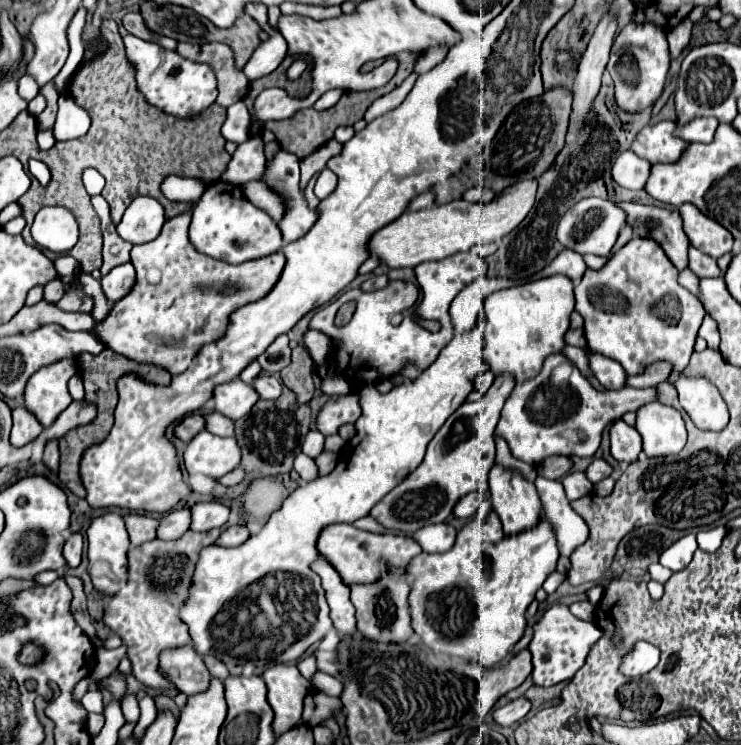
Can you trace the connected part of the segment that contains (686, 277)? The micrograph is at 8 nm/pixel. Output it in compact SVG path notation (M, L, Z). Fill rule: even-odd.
M682 270L680 272L680 284L684 286L684 288L688 288L692 294L696 292L698 294L698 298L700 298L700 288L698 288L698 284L700 284L700 278L696 276L696 274L692 274L692 270Z

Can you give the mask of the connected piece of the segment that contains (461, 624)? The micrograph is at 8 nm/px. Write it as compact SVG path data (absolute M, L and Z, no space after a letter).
M544 516L532 530L506 536L498 544L466 540L464 526L452 550L444 554L422 552L410 562L412 628L432 652L492 668L524 636L526 608L548 574L556 572L556 564L558 548Z

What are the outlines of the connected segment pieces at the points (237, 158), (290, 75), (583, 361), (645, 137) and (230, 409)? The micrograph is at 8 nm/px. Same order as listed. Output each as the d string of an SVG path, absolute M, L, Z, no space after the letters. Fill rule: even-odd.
M254 134L248 138L248 142L236 148L232 160L228 162L226 172L222 174L222 180L242 186L244 182L260 180L264 176L264 170L266 170L264 142L258 134Z
M298 58L298 60L294 60L294 62L290 64L290 68L286 70L286 78L288 78L290 82L292 82L292 80L298 80L304 70L306 70L306 62Z
M566 346L566 348L562 350L562 354L564 354L572 364L576 364L576 366L578 366L578 370L582 370L582 374L584 374L586 378L590 378L590 376L592 376L592 370L588 370L588 356L584 354L584 350L582 350L582 348Z
M658 122L640 130L632 144L632 152L652 164L672 164L684 154L688 142L676 138L676 122Z
M240 378L220 384L214 388L214 404L220 414L224 414L230 420L240 420L252 406L258 402L260 396L256 396L256 390L252 384L242 382Z

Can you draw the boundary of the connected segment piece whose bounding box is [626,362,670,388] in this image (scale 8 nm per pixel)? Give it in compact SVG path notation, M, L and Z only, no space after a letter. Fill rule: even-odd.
M658 362L654 366L650 366L644 374L640 376L628 376L626 384L634 386L634 388L650 388L650 386L656 386L664 380L668 380L668 374L670 374L670 364L666 362Z

